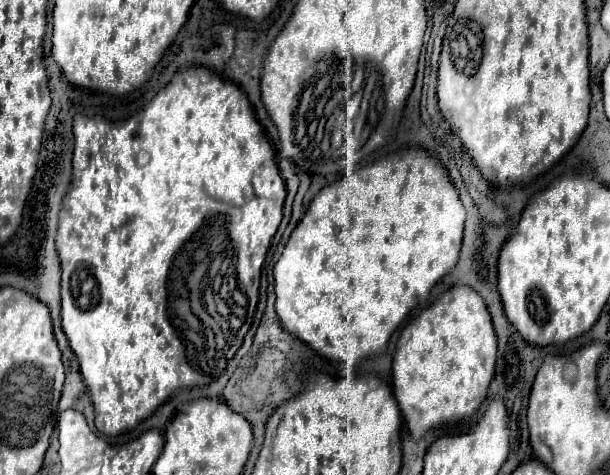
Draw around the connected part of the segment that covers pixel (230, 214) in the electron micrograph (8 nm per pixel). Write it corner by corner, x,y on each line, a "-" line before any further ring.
188,65
180,69
170,83
130,119
108,121
76,115
72,135
72,181
62,201
56,229
56,253
62,269
62,331
68,337
70,349
78,357
84,385
88,393
92,393
92,403
96,405
96,427
102,433
118,435
152,415
176,389
208,385
226,369
228,359
238,351
252,325
258,305
260,269
282,221
286,183
280,177
276,153
264,133
264,127
256,119
248,95
236,83
226,81
222,75
204,65

